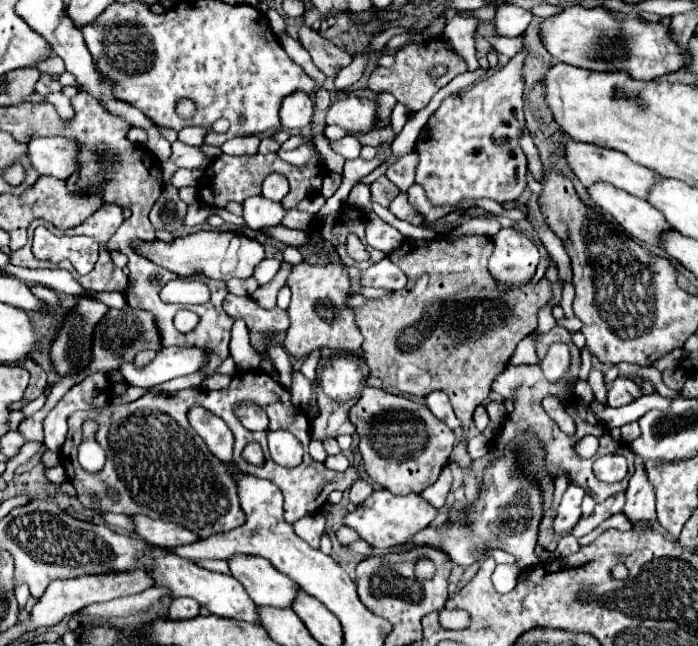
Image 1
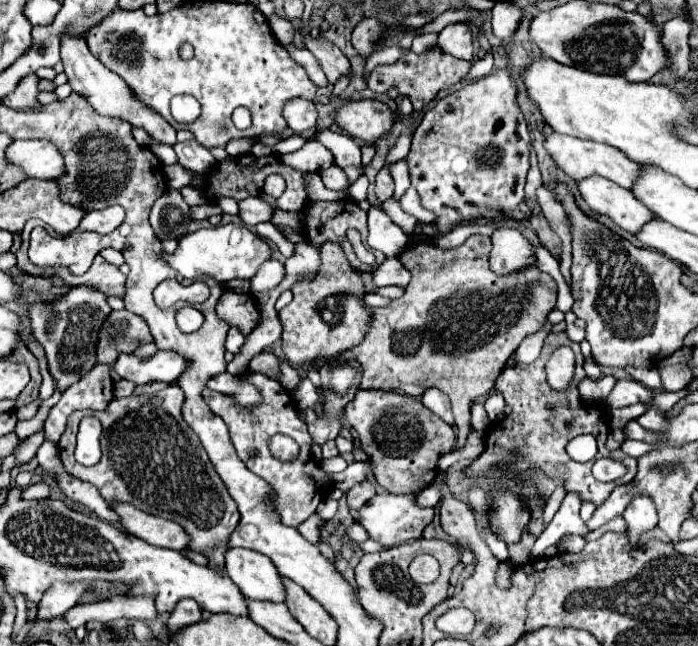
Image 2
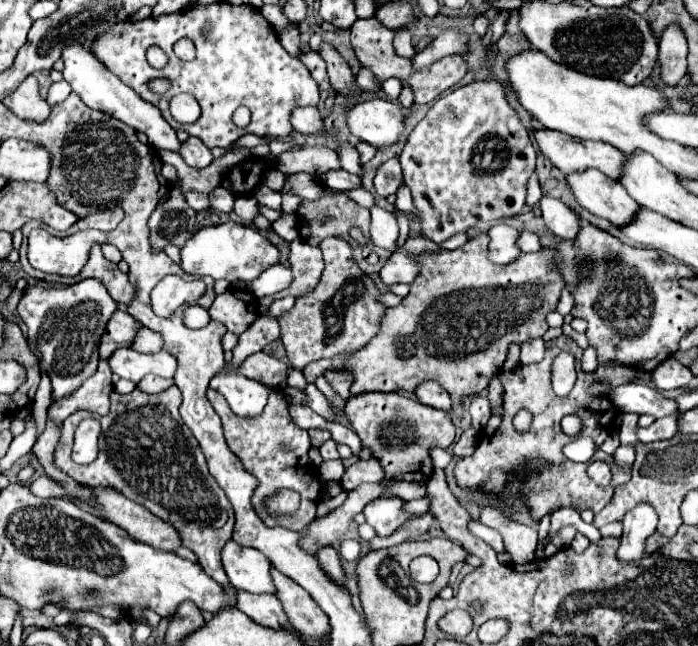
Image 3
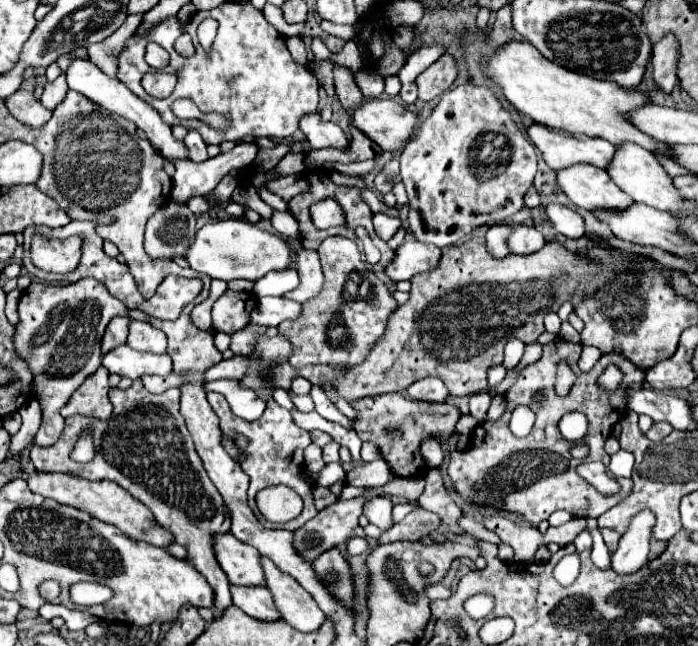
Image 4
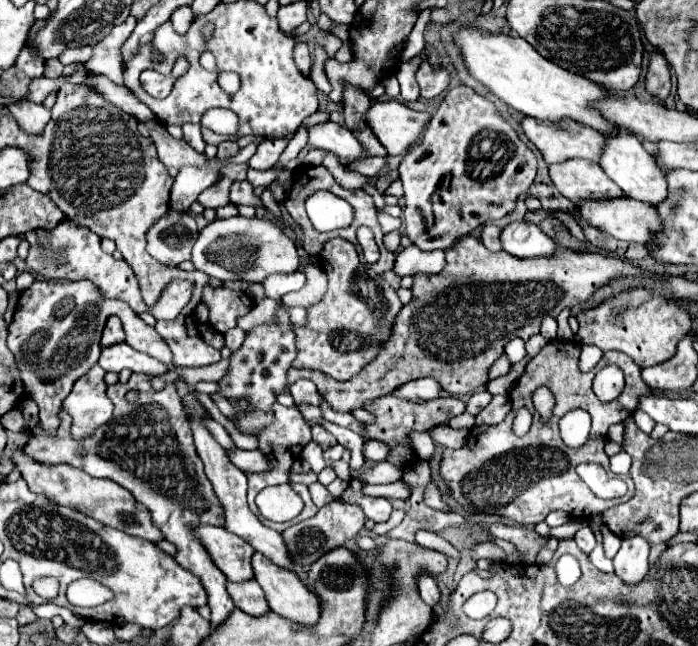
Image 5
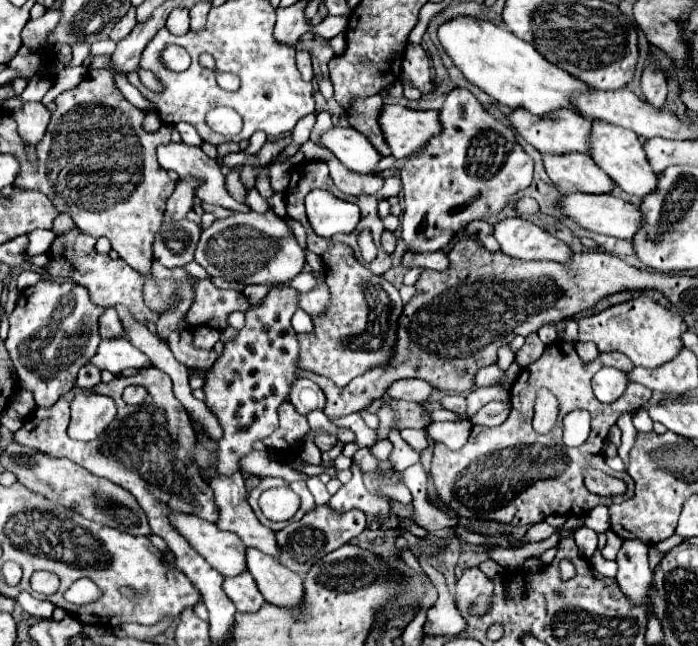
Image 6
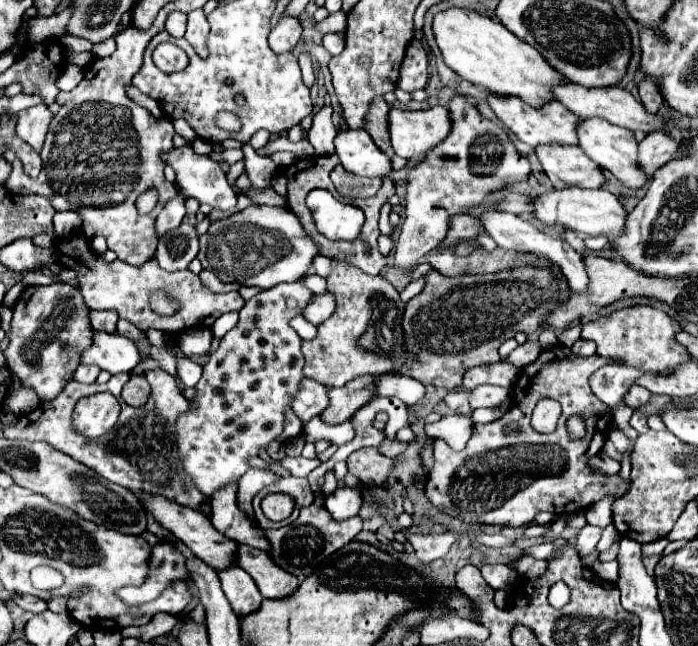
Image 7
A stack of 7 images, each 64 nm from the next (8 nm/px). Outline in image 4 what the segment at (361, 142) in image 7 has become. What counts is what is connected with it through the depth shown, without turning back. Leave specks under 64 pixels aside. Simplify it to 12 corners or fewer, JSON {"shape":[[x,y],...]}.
{"shape":[[316,114],[300,120],[312,150],[348,150],[346,132]]}

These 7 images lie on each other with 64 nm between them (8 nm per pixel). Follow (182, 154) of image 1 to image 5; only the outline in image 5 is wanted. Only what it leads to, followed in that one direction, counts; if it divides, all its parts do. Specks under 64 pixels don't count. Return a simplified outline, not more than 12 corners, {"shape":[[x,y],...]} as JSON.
{"shape":[[184,124],[184,140],[204,152],[204,140],[198,124]]}

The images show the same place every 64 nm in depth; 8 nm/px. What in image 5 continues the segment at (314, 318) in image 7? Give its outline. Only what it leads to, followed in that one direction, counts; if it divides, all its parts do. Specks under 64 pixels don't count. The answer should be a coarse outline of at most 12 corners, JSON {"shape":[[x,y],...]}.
{"shape":[[308,262],[308,278],[300,292],[290,292],[282,300],[288,306],[310,308],[326,292],[326,276],[320,264]]}

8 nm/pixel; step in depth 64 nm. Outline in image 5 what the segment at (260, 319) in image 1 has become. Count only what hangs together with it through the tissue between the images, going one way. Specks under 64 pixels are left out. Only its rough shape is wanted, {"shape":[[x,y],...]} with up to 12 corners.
{"shape":[[230,288],[202,290],[208,324],[218,332],[236,326],[252,310],[244,292]]}

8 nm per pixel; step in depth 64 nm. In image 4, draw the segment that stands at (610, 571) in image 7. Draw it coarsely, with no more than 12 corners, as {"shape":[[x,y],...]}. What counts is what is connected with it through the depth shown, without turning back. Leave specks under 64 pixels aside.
{"shape":[[598,530],[594,536],[592,562],[598,568],[610,568],[610,554]]}

